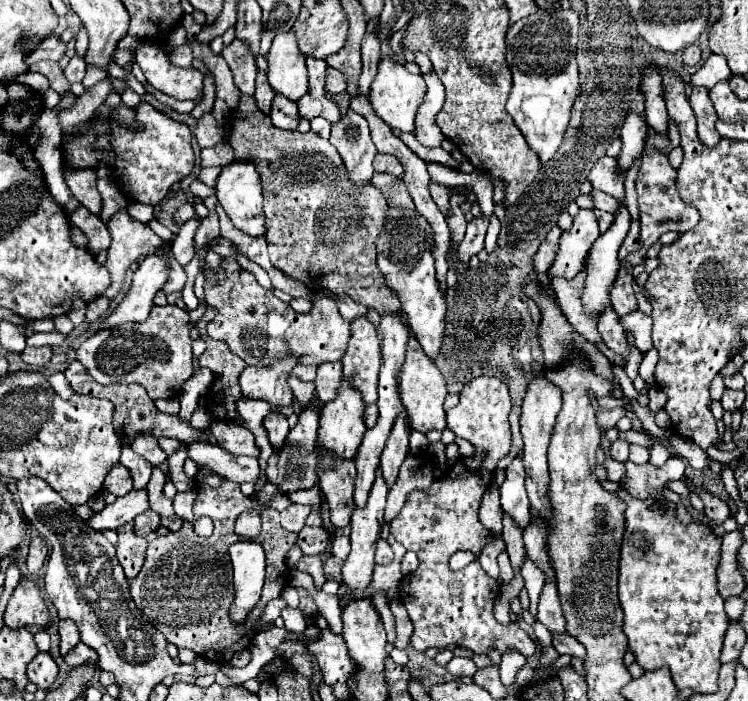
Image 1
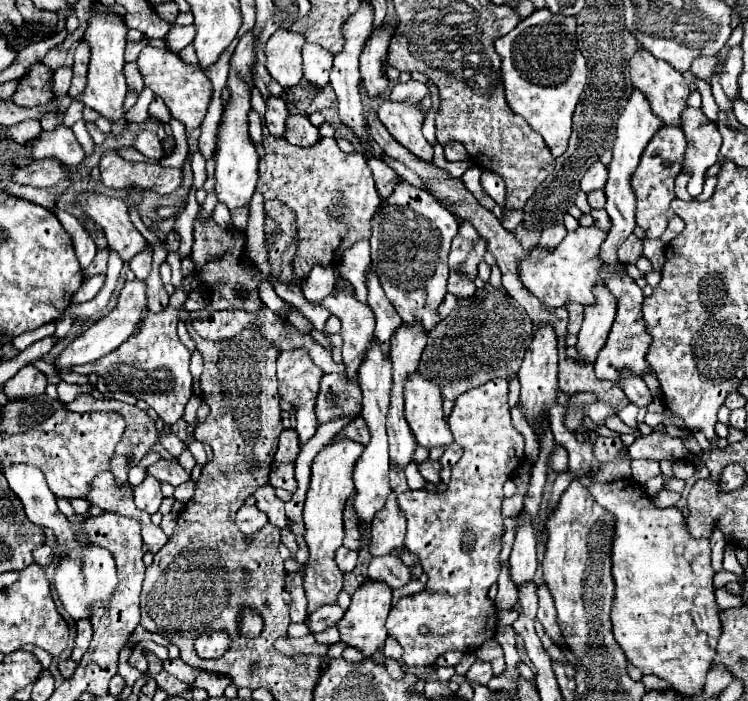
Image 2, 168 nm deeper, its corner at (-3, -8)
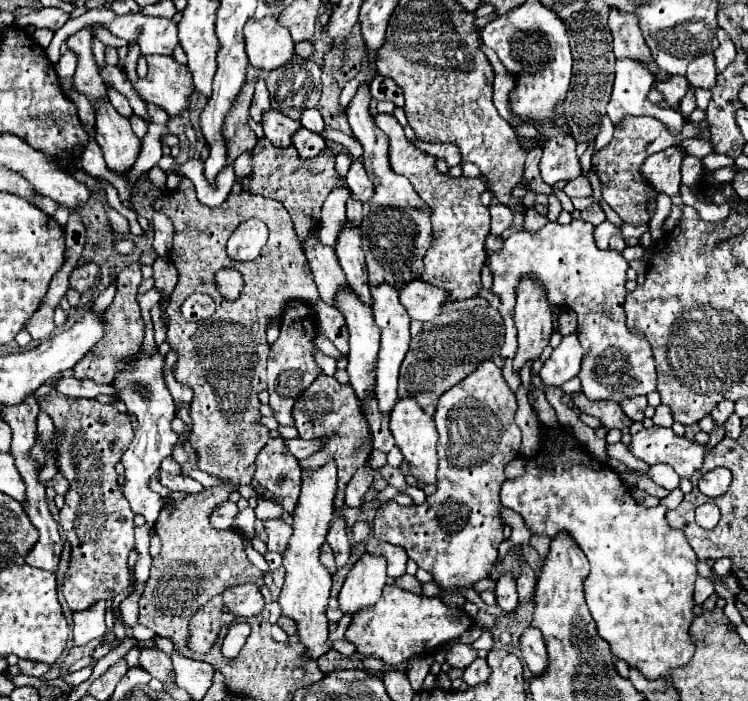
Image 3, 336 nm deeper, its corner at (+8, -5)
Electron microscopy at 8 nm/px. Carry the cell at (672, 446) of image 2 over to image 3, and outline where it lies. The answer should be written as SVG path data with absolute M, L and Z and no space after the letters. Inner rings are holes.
M643 428L641 432L637 432L633 436L631 442L631 454L637 456L639 460L647 462L647 464L669 464L675 468L675 472L681 478L691 478L703 464L703 456L705 456L705 448L699 446L695 440L689 440L685 436L675 436L675 432L671 428Z

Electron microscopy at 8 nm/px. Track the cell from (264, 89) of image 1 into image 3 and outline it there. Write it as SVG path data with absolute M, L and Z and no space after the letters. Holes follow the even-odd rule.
M275 110L265 112L261 124L263 124L267 140L271 140L273 146L291 146L293 132L297 132L297 128L301 128L299 120L291 120Z

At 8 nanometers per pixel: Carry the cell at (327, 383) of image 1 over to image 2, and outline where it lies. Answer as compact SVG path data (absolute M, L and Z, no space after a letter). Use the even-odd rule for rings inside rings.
M330 373L320 381L320 393L316 401L318 423L326 423L336 417L360 413L360 387L350 383L346 375Z

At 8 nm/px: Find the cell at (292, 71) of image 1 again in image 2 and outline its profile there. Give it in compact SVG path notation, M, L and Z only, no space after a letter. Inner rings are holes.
M276 31L264 45L266 69L276 79L284 91L296 87L302 81L302 57L300 49L304 37L292 31Z

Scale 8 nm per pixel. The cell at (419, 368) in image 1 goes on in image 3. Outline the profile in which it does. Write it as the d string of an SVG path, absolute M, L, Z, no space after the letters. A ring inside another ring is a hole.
M405 398L405 400L399 400L395 404L395 408L391 412L389 430L391 430L393 438L395 438L397 448L403 454L405 462L409 464L409 474L419 484L435 484L435 472L437 472L437 452L435 452L437 430L435 430L433 418L427 416L413 398Z

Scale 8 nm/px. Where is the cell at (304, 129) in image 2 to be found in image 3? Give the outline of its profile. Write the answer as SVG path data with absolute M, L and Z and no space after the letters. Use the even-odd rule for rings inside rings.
M301 128L293 136L293 146L297 148L301 160L309 160L309 158L317 156L325 148L325 140L319 134L315 134L315 132L307 130L307 128Z

